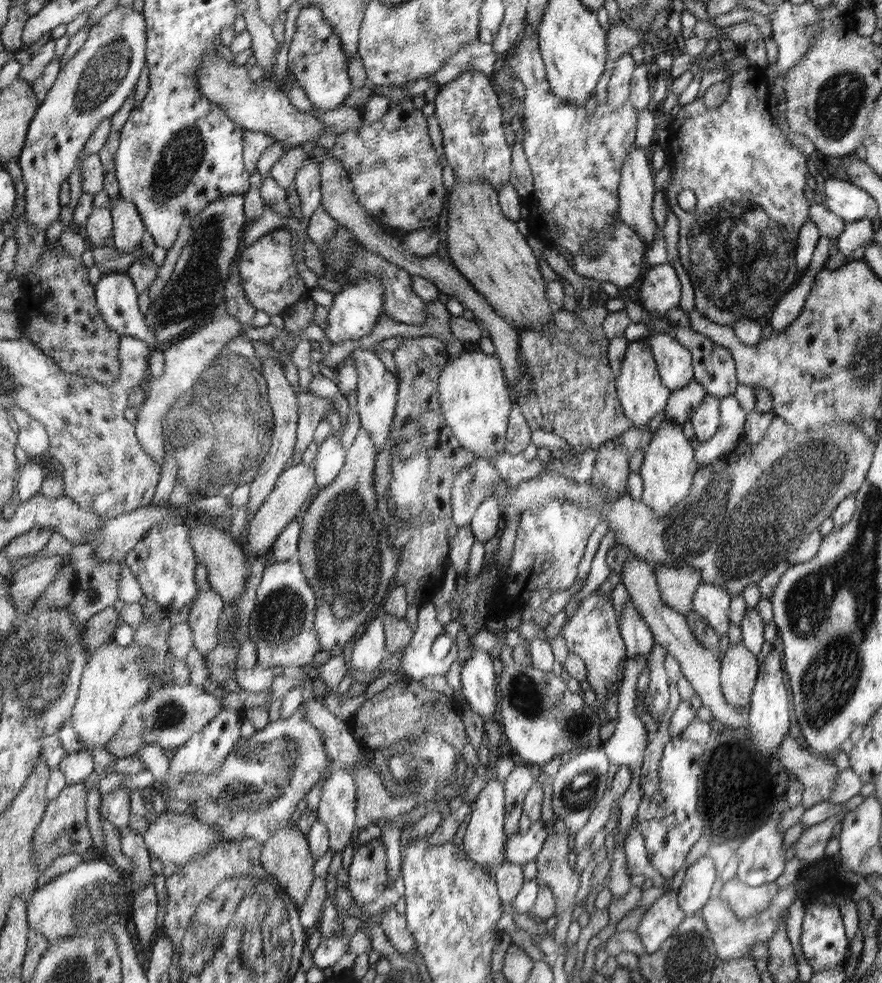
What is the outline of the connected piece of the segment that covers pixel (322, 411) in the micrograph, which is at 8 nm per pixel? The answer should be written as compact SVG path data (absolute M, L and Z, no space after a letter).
M297 393L299 420L297 423L297 438L295 452L304 453L313 441L313 436L320 421L325 419L331 405L328 400L323 400L314 394Z

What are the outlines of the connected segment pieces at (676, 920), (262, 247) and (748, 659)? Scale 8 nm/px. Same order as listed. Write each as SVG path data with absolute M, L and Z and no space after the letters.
M666 891L658 898L636 928L647 954L653 954L663 947L663 943L674 935L679 925L687 918L676 902L676 891Z
M287 230L267 232L254 244L240 250L238 272L246 298L254 308L263 310L270 316L275 314L284 316L286 310L292 308L298 300L308 296L309 293L296 269L291 240L292 233Z
M741 641L728 645L722 660L722 687L728 703L734 707L749 706L759 674L756 656Z

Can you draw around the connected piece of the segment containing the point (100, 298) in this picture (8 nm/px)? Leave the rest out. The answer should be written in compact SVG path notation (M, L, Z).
M117 271L104 274L101 280L98 280L98 283L95 284L95 295L99 311L102 313L102 319L107 321L108 327L119 332L120 336L130 335L146 341L146 343L157 345L156 334L152 332L151 328L148 328L146 316L140 312L138 305L139 291L131 276Z

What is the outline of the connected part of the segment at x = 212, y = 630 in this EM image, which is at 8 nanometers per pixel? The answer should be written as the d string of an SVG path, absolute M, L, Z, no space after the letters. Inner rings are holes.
M212 589L201 590L192 601L187 623L193 632L194 646L204 658L216 645L220 644L220 626L218 619L222 614L224 599Z

